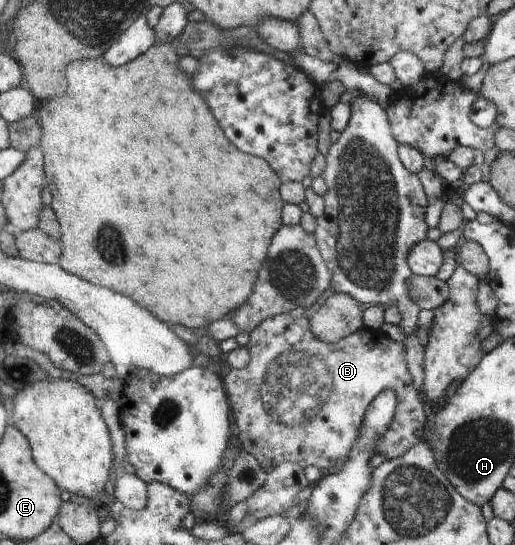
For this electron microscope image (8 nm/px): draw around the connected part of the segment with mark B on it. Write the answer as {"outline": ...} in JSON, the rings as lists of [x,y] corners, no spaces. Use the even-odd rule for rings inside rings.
{"outline":[[[310,312],[296,319],[289,313],[270,317],[249,334],[246,348],[250,353],[250,362],[241,370],[227,372],[224,377],[234,410],[235,438],[240,442],[241,449],[249,452],[266,474],[285,462],[293,462],[303,468],[317,466],[323,473],[328,473],[329,468],[347,462],[349,452],[361,432],[361,424],[365,420],[369,404],[381,393],[391,390],[397,394],[399,407],[392,425],[380,439],[376,454],[384,456],[386,460],[404,457],[413,444],[417,445],[423,438],[427,412],[408,370],[407,348],[403,342],[394,342],[381,330],[366,328],[340,342],[323,342],[313,335],[311,325]],[[299,418],[303,420],[301,426],[297,424]]]}

